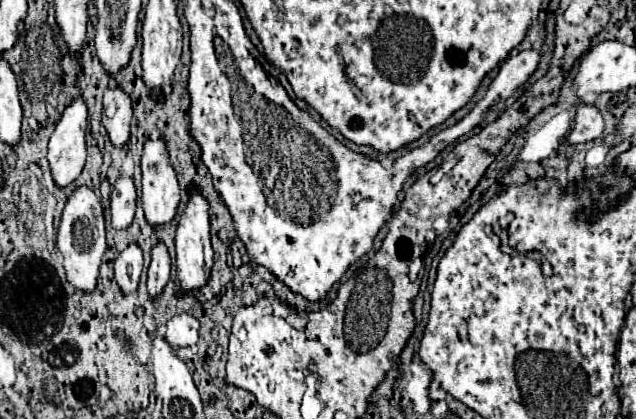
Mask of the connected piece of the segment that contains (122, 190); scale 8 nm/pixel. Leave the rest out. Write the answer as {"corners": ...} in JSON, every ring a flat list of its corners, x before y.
{"corners":[[120,180,110,194,110,216,114,230,130,228,136,210,136,188,132,180]]}

